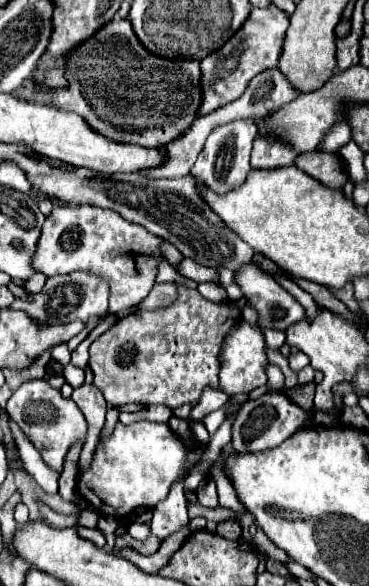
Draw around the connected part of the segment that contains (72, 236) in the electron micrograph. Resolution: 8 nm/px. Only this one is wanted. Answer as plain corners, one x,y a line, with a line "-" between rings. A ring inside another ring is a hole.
92,205
54,207
42,225
42,239
38,241
38,259
34,259
34,267
38,267
46,277
66,275
72,271
86,271
90,275
104,279
110,285
108,311
118,313
120,309
136,305
140,299
144,299
150,293
150,289
158,277
158,267
166,261
162,255
164,243
166,241
162,237
146,231
142,225
124,219
120,213
110,211
110,209
100,209
100,207
92,207

